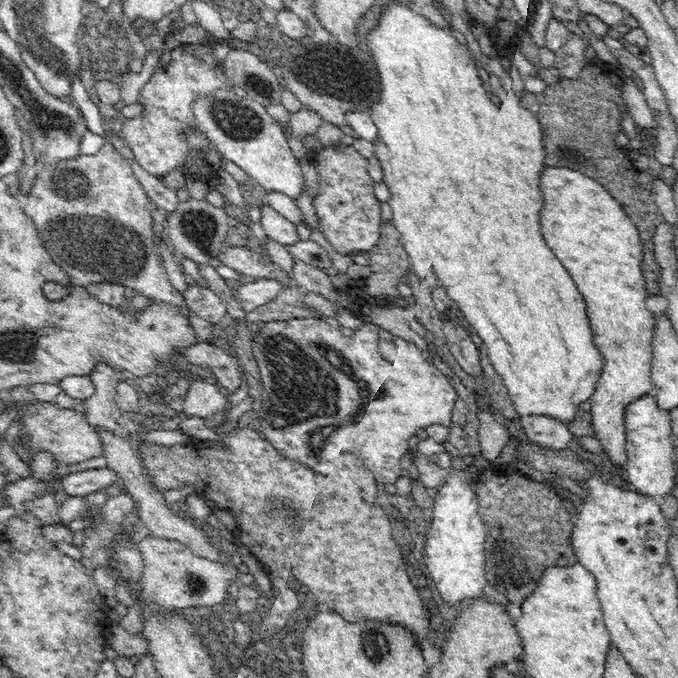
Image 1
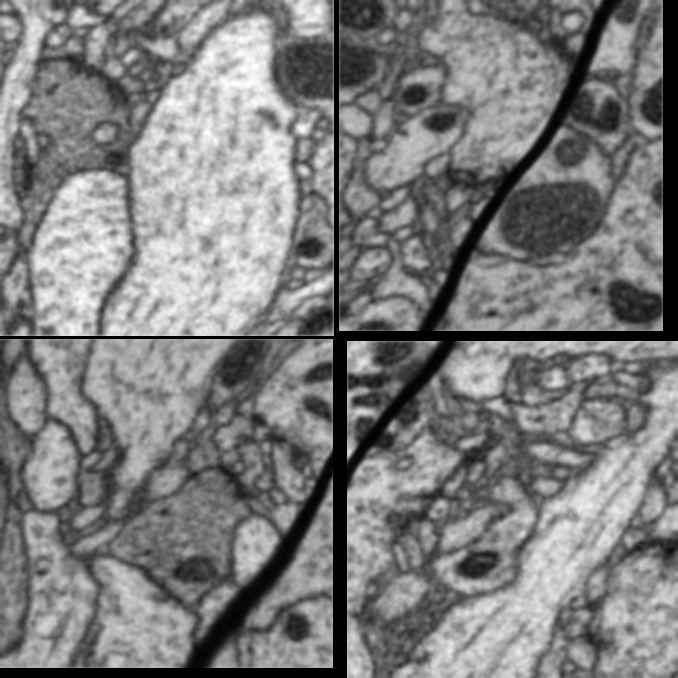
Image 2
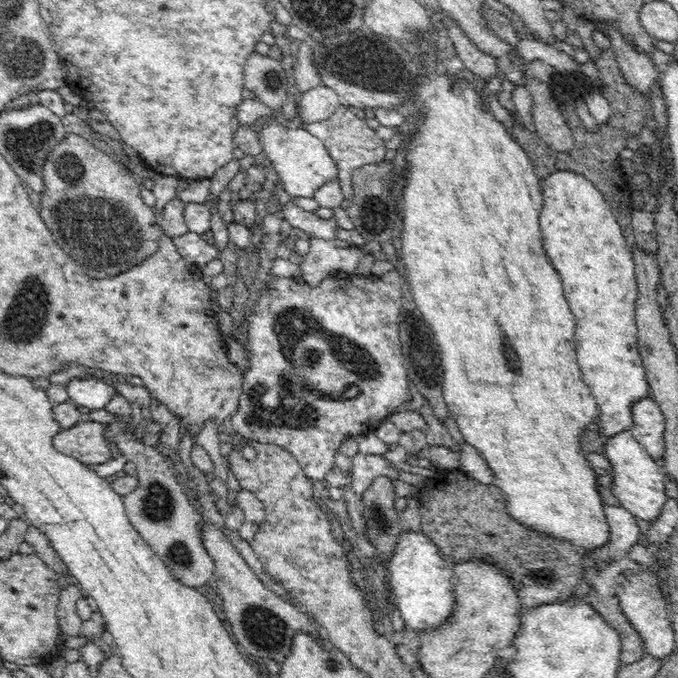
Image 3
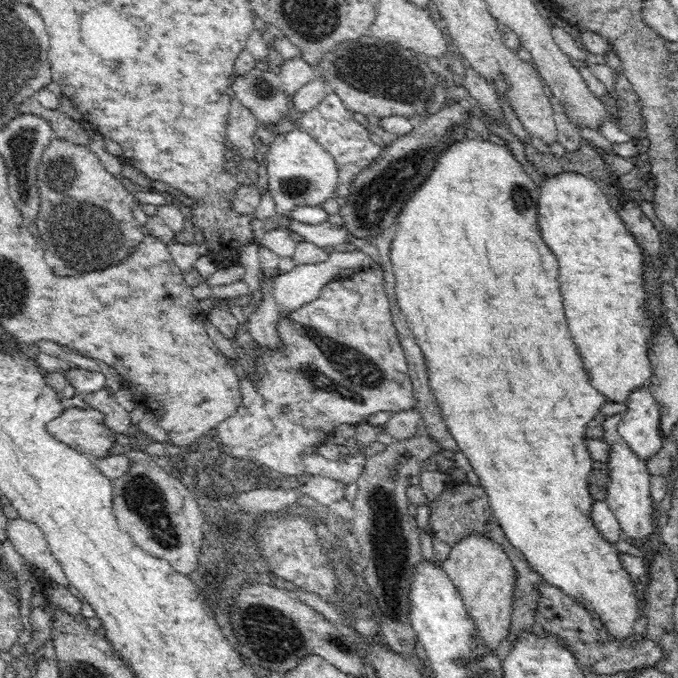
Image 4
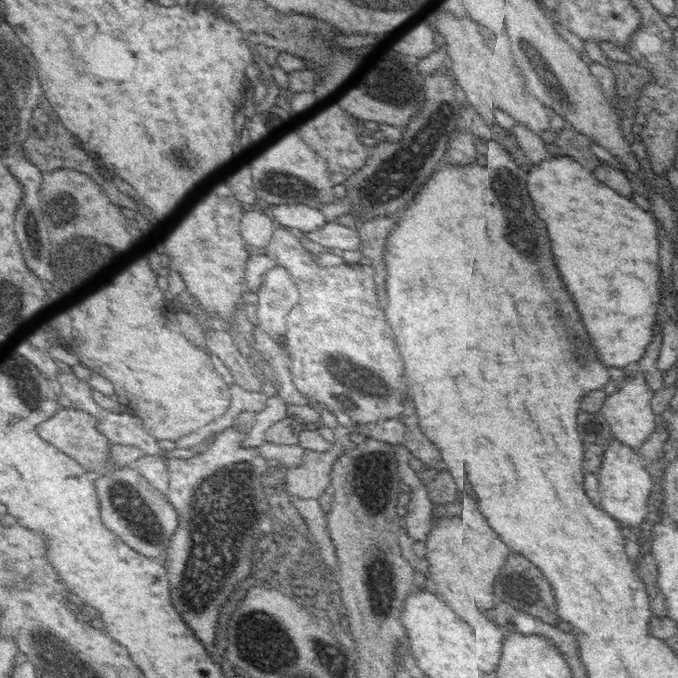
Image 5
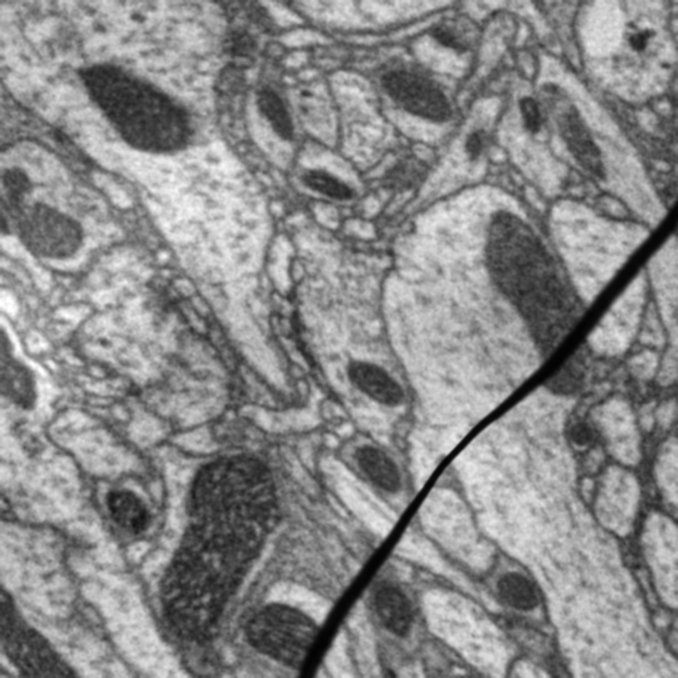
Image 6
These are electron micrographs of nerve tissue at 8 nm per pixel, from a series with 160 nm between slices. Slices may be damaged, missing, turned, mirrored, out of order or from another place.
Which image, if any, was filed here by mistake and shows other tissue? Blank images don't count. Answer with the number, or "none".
none

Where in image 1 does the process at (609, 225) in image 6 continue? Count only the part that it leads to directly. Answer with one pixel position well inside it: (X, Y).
(585, 227)

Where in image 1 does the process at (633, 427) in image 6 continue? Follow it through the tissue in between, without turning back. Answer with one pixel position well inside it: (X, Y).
(673, 374)

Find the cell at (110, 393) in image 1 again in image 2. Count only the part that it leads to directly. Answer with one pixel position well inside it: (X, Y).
(557, 416)

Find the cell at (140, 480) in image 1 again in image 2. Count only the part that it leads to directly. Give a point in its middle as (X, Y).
(455, 535)

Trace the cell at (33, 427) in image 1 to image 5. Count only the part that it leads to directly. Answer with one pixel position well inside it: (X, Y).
(75, 432)

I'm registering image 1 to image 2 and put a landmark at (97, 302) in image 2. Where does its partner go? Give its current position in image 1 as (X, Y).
(585, 282)

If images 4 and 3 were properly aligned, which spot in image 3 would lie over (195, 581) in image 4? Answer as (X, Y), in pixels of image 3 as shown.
(196, 580)

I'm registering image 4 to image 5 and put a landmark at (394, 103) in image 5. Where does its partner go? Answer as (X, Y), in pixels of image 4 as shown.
(406, 102)

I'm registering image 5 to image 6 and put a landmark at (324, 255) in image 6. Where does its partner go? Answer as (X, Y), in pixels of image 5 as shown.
(309, 264)

